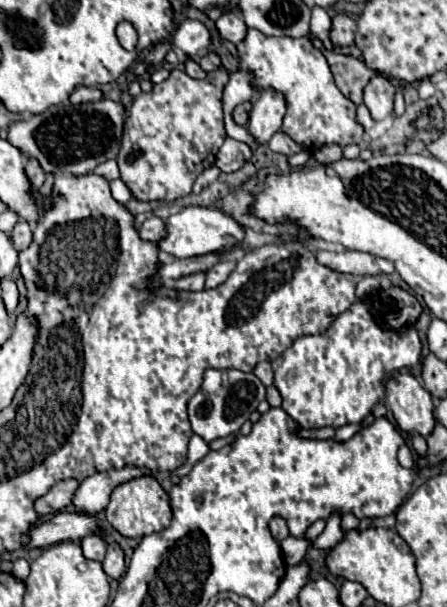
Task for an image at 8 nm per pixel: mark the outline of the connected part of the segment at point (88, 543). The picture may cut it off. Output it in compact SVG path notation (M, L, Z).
M99 534L93 536L85 536L81 540L81 548L83 548L83 556L87 560L97 560L101 562L105 558L105 540Z

